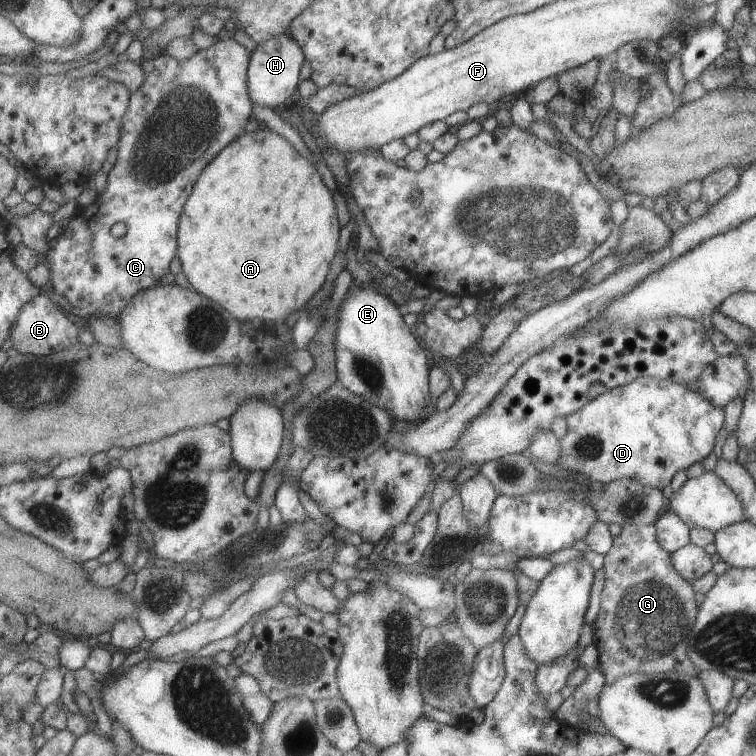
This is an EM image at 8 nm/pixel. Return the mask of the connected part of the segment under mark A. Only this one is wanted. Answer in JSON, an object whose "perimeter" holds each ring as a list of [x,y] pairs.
{"perimeter":[[[274,130],[248,132],[204,170],[186,205],[178,236],[182,276],[242,322],[258,318],[259,322],[268,320],[280,327],[298,310],[305,312],[310,300],[327,284],[340,250],[342,228],[334,192],[326,186],[313,160],[302,156],[288,138]]]}

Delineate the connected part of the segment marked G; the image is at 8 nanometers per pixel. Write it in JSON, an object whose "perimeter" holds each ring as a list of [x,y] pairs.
{"perimeter":[[[655,524],[622,526],[621,534],[613,538],[613,546],[608,550],[603,564],[606,574],[604,590],[601,594],[600,610],[592,624],[593,642],[598,647],[600,664],[604,670],[604,688],[614,684],[616,678],[626,674],[660,674],[677,672],[696,677],[698,668],[688,658],[687,639],[696,622],[700,606],[696,603],[696,593],[691,581],[682,578],[672,566],[669,552],[666,552],[656,538]]]}

